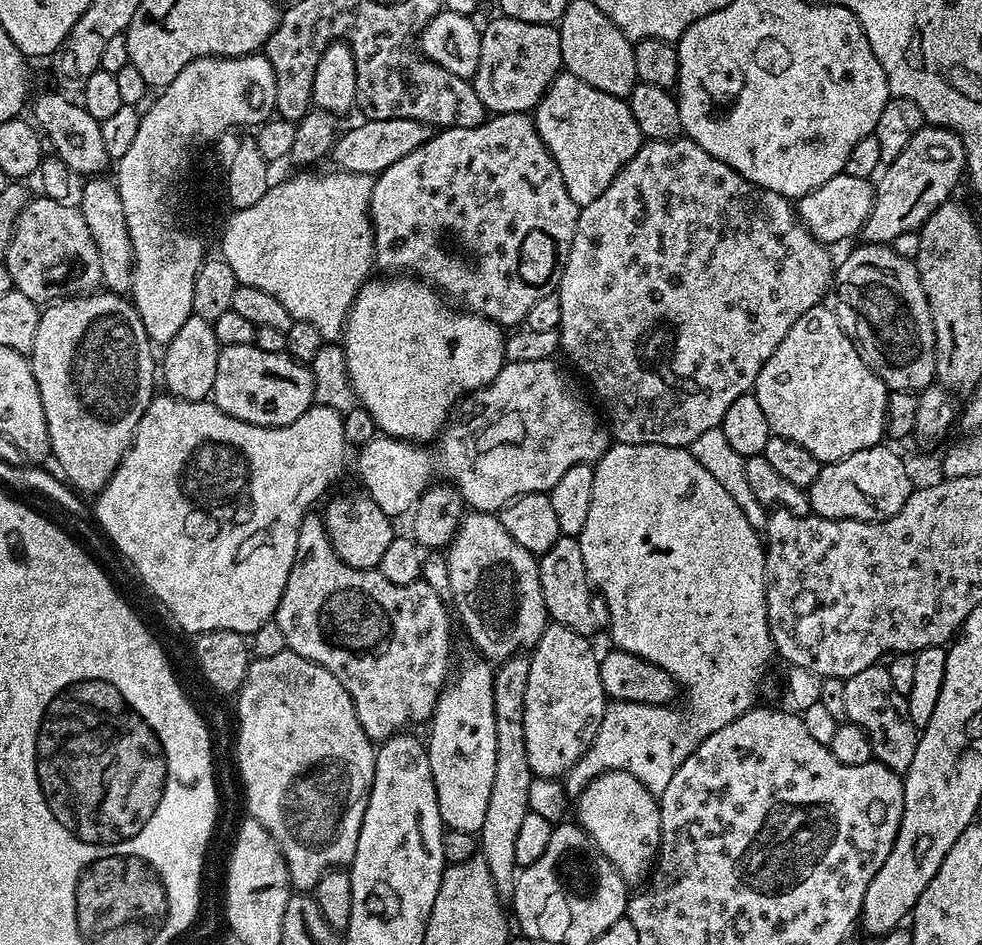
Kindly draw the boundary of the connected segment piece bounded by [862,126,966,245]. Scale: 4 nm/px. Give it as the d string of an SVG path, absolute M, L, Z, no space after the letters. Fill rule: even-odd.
M935 126L920 128L906 150L879 173L874 184L876 197L862 229L863 239L870 244L891 245L900 234L917 231L955 193L952 191L965 172L964 147L956 133Z

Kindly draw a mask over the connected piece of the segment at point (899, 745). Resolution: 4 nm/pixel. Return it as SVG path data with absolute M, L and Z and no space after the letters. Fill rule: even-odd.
M880 662L867 666L866 670L844 680L844 685L847 723L857 724L866 738L870 738L873 761L897 774L908 772L910 762L914 762L918 728L911 721L906 697L894 690L894 682L890 682L887 667Z

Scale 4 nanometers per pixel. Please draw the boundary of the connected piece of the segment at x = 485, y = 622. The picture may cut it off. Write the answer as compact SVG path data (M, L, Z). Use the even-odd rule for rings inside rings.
M469 511L461 516L458 539L451 545L446 559L454 577L455 615L459 623L460 620L464 623L468 636L472 639L471 647L479 655L489 662L503 662L536 647L538 638L550 623L548 611L542 602L542 588L538 582L538 560L533 553L518 546L518 542L514 542L510 534L506 534L499 515Z

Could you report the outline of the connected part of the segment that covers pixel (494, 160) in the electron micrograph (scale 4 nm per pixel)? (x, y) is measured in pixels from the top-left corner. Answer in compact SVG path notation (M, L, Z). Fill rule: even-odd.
M502 112L485 119L484 123L473 128L446 128L437 131L425 144L418 146L418 150L406 154L406 158L398 158L394 166L390 166L373 179L368 214L372 217L372 237L376 247L374 264L377 269L385 268L388 271L385 273L388 274L415 274L419 279L428 281L433 288L461 309L476 312L498 325L509 326L508 324L516 323L519 325L530 306L534 306L534 302L559 289L562 270L566 266L570 246L574 242L574 230L580 217L580 208L574 198L566 194L562 170L558 170L558 162L554 162L550 150L546 150L536 129L535 119L522 112Z

